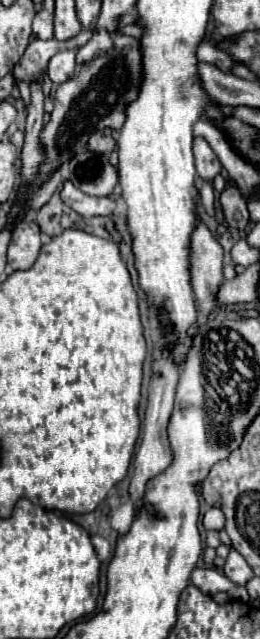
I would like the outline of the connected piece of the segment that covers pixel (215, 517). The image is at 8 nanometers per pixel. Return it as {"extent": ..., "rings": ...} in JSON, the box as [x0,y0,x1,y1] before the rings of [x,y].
{"extent":[203,507,225,531],"rings":[[[211,507],[203,515],[203,525],[205,525],[205,529],[217,529],[217,531],[221,531],[225,527],[225,513],[219,507]]]}

